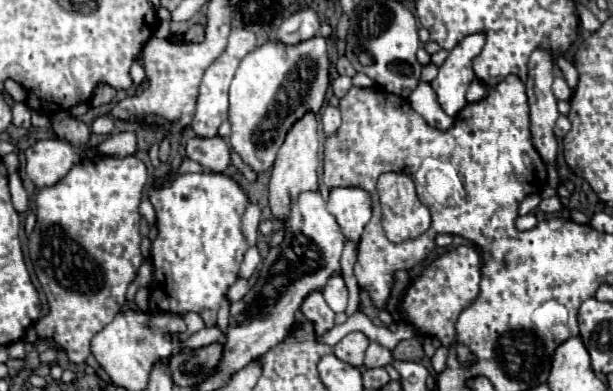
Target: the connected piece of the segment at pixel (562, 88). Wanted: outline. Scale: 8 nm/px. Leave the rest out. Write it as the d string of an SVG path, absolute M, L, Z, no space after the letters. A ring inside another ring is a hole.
M558 75L558 77L554 79L552 93L556 95L556 99L570 99L570 95L572 95L572 89L570 89L570 87L568 87L568 83L564 83L564 79Z

